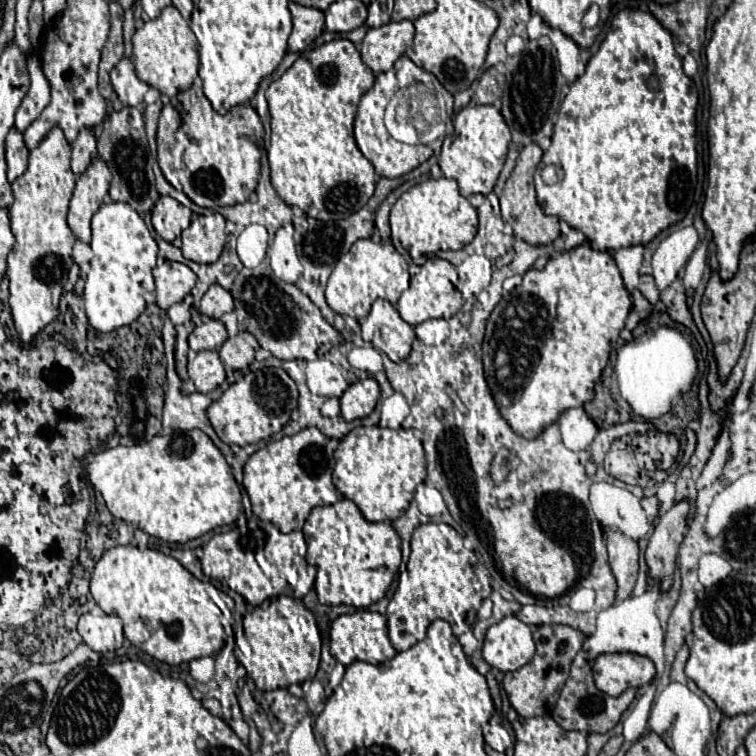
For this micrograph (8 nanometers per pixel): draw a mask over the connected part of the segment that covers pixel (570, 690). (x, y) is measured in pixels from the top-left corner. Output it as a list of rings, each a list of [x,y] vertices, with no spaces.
[[[581,650],[571,664],[569,680],[565,682],[559,702],[551,714],[553,714],[555,722],[565,730],[579,730],[579,732],[587,732],[587,734],[591,734],[591,732],[605,734],[619,722],[621,714],[629,708],[635,694],[637,694],[637,688],[627,688],[621,696],[611,698],[609,694],[597,690],[597,686],[593,684],[593,676],[591,676],[591,660],[589,660],[587,652]]]

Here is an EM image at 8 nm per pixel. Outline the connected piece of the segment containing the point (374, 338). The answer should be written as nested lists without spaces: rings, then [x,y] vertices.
[[[375,300],[369,316],[361,324],[363,324],[363,340],[370,342],[377,350],[385,352],[393,362],[401,362],[409,356],[411,344],[415,340],[415,332],[413,332],[413,326],[409,326],[399,316],[393,304],[389,304],[387,300]]]

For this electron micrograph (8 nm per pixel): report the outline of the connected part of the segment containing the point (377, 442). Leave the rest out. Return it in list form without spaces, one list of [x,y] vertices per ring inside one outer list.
[[[381,426],[353,428],[335,450],[333,484],[337,492],[353,500],[369,522],[393,522],[405,514],[415,488],[425,480],[425,452],[419,430],[389,430]]]

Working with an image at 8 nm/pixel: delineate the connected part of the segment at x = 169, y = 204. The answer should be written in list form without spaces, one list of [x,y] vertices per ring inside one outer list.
[[[161,196],[151,210],[151,221],[157,236],[173,242],[181,232],[189,227],[192,211],[181,206],[171,196]]]

